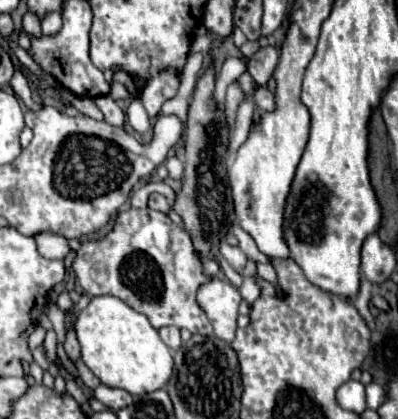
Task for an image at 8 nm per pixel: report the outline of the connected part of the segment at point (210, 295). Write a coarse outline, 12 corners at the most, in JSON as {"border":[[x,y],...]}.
{"border":[[223,278],[197,290],[215,336],[231,342],[241,294]]}

